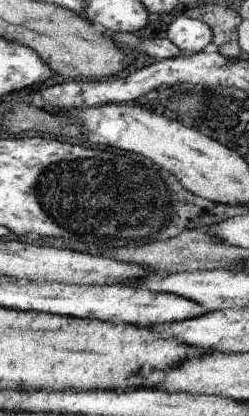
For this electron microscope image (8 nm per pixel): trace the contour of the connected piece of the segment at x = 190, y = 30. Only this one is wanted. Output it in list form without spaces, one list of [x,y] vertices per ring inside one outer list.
[[[179,16],[167,30],[167,39],[183,54],[199,53],[212,42],[212,29],[203,22]]]

